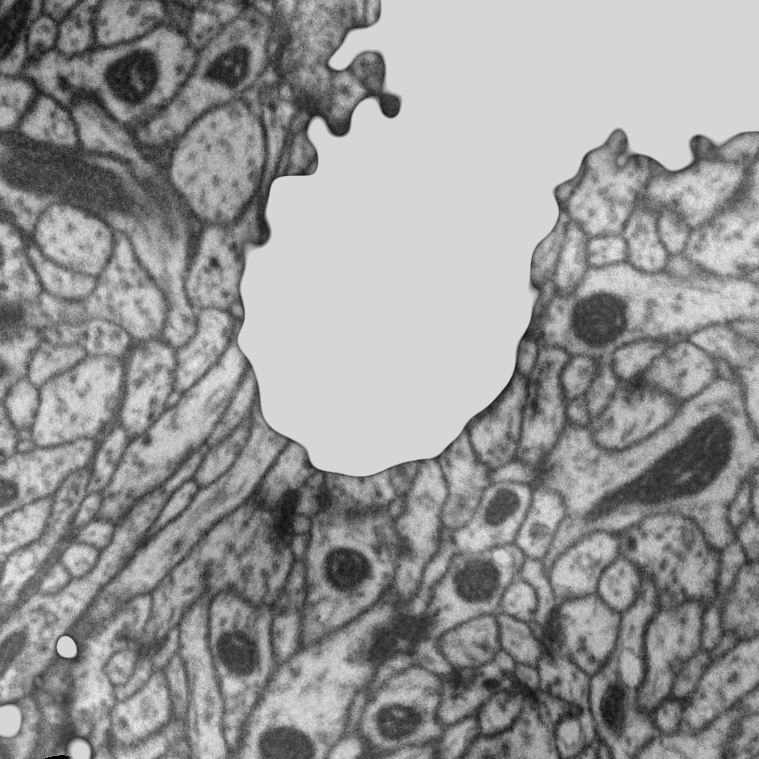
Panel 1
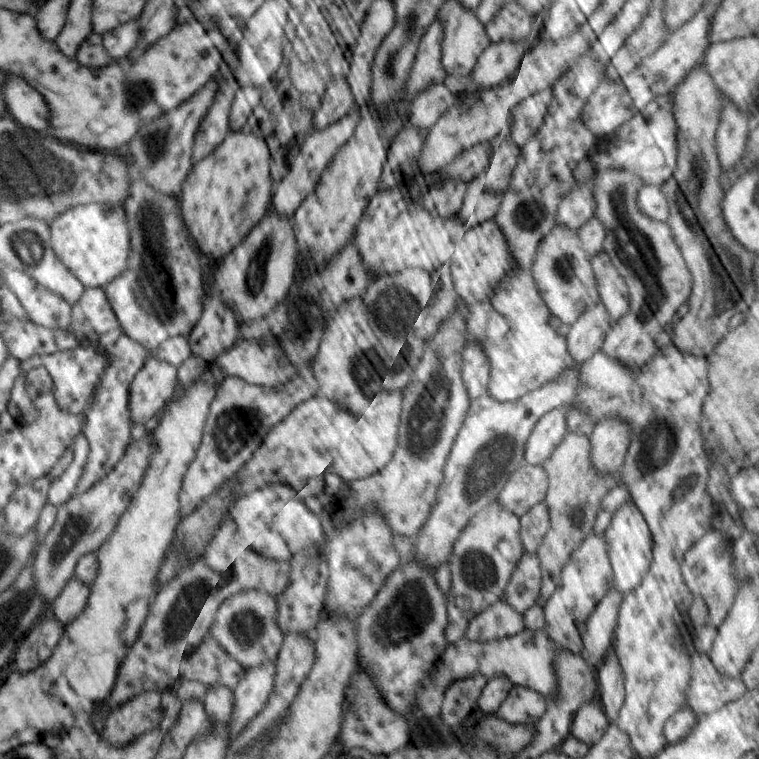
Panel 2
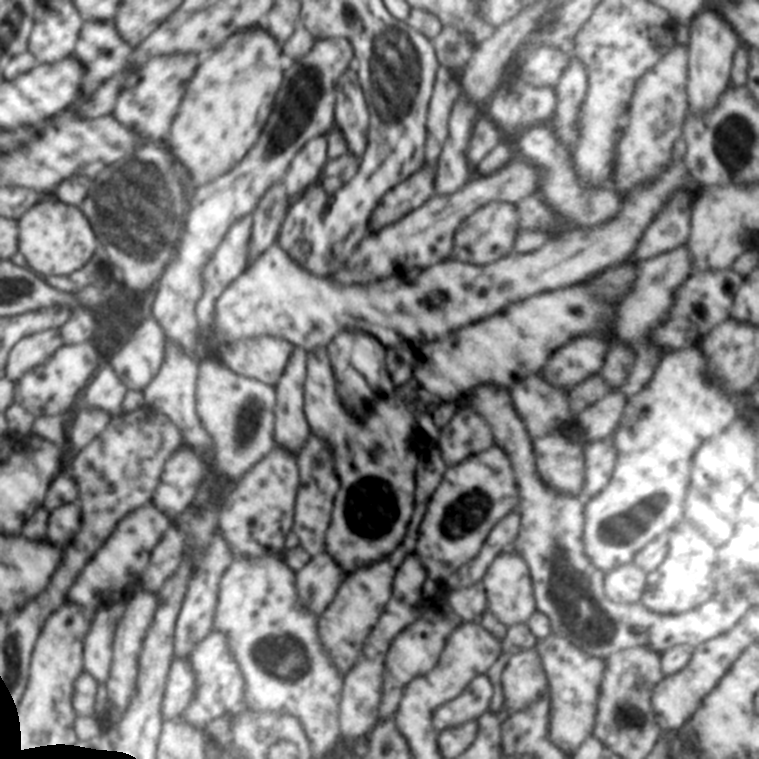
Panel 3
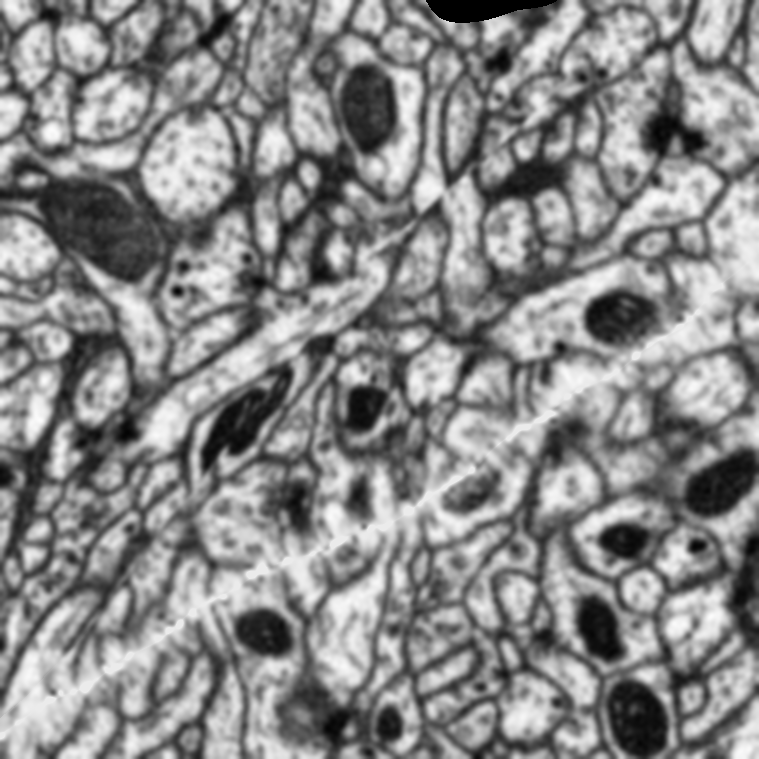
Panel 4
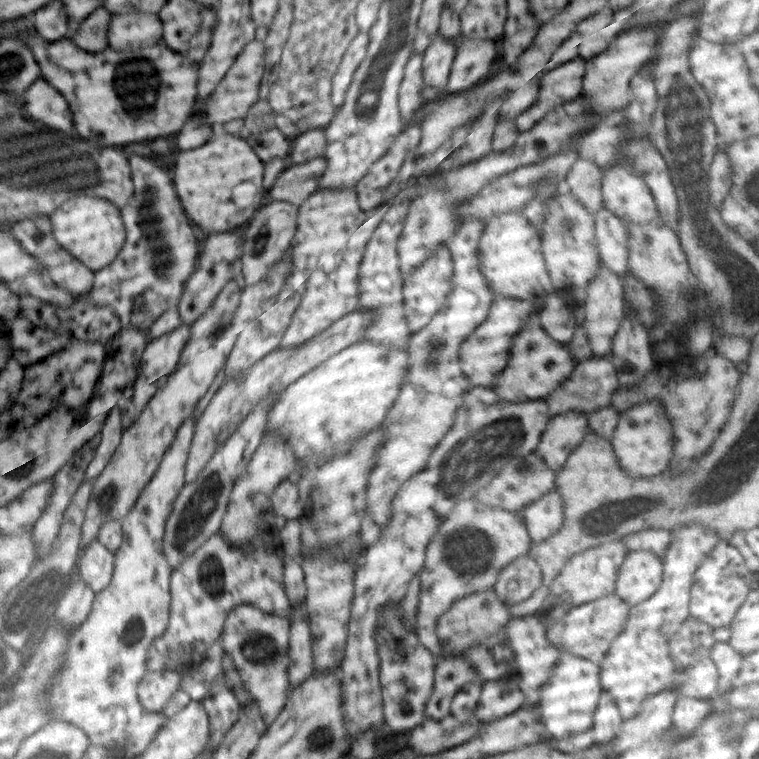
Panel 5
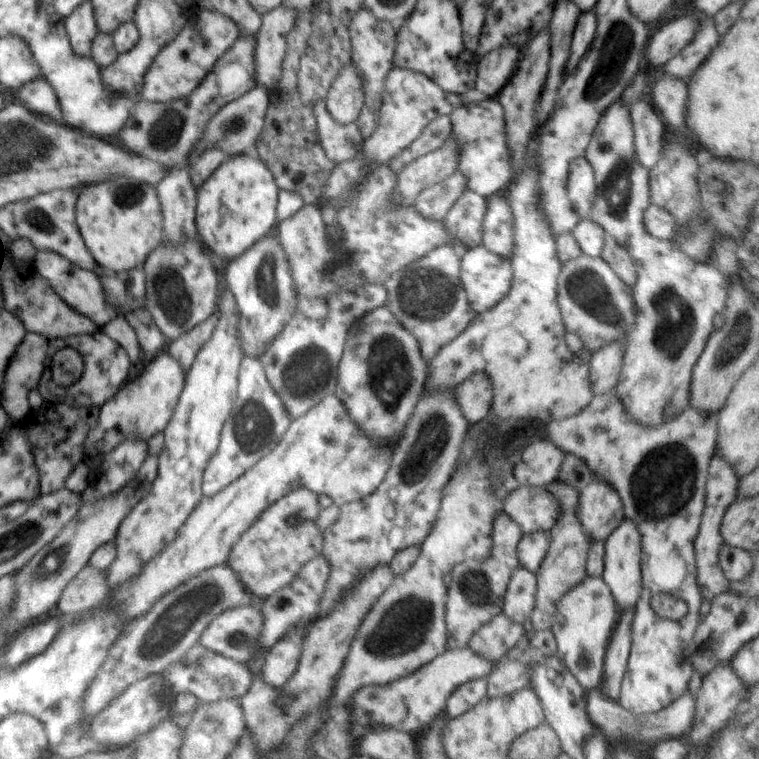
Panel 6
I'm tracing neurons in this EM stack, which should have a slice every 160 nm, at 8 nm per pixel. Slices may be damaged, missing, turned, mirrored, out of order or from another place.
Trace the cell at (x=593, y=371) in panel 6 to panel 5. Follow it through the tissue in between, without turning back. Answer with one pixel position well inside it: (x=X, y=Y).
(x=605, y=307)

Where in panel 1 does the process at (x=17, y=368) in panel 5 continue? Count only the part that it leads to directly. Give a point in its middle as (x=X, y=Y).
(x=22, y=403)

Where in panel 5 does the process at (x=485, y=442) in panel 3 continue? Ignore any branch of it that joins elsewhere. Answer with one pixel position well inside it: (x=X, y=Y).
(x=540, y=361)

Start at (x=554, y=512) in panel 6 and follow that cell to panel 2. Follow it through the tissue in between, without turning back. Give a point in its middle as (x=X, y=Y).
(x=527, y=487)

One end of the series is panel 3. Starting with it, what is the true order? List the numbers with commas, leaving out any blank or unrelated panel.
3, 4, 1, 5, 2, 6

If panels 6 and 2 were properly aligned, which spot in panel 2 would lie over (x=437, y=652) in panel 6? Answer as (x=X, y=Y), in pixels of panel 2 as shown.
(x=444, y=645)

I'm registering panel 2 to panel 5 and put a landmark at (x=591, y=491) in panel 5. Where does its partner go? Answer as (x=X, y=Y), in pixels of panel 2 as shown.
(x=579, y=474)

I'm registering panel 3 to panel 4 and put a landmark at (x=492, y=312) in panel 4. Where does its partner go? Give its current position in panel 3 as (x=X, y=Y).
(x=470, y=317)

